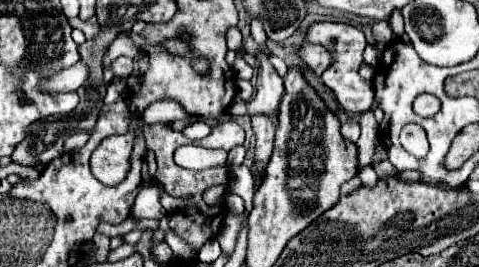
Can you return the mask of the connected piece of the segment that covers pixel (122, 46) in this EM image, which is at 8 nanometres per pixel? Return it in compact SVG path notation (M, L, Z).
M120 34L117 39L109 46L107 55L103 59L103 64L109 68L110 64L121 55L135 58L139 54L128 34Z

